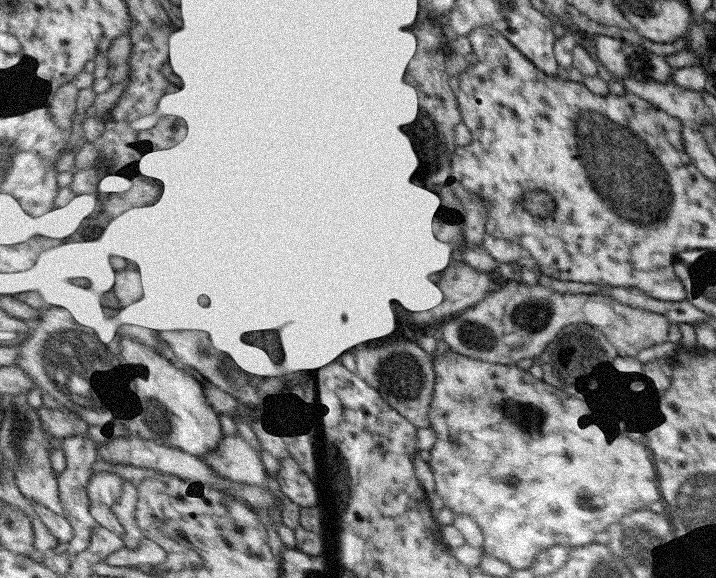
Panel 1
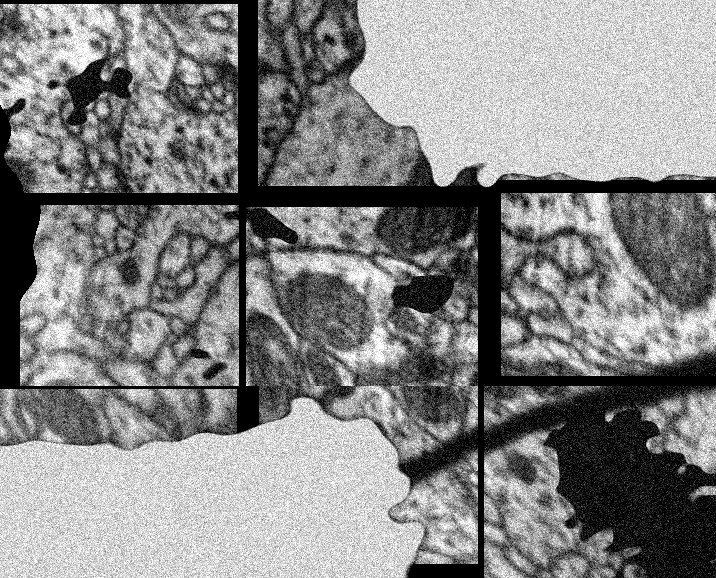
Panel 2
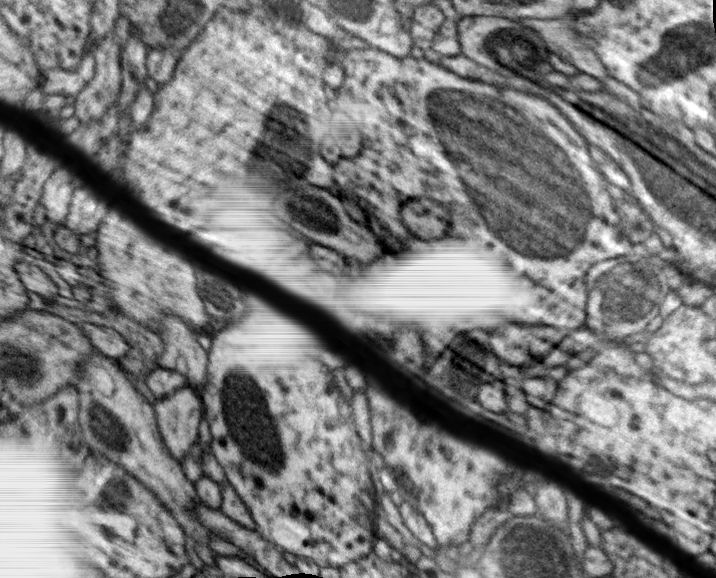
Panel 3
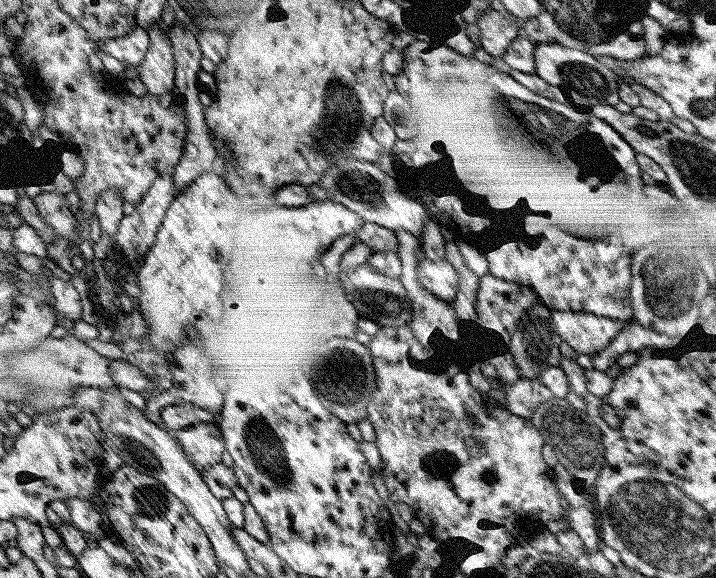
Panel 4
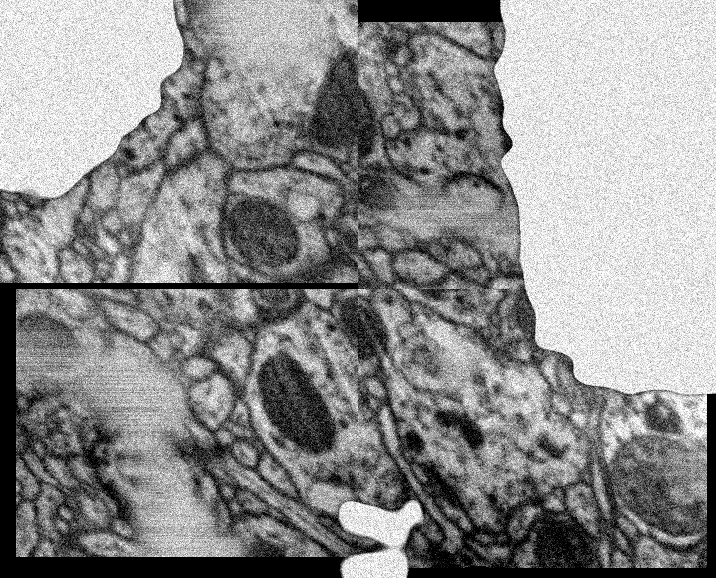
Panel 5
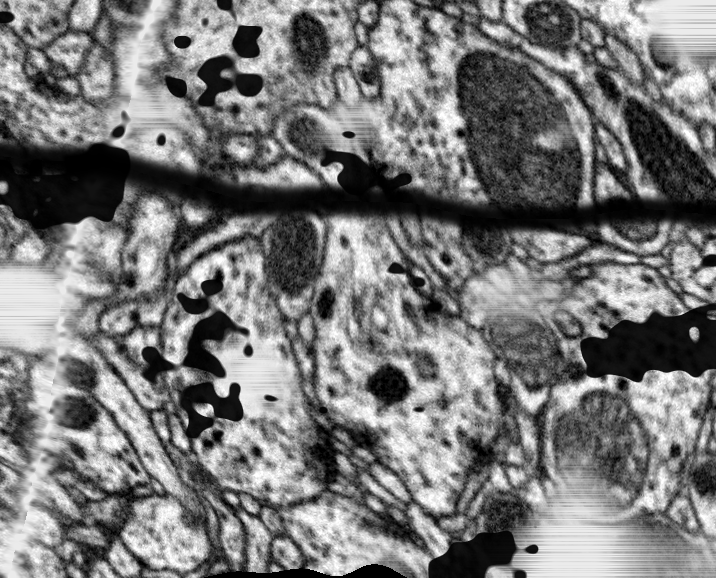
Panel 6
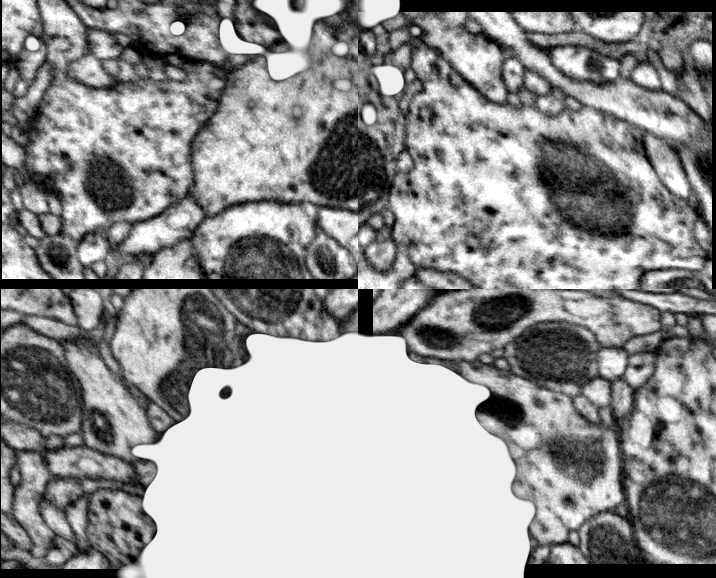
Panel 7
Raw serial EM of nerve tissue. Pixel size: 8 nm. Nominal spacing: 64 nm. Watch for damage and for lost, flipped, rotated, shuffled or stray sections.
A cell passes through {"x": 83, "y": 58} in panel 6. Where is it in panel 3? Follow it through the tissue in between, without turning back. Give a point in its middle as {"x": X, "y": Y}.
{"x": 60, "y": 82}

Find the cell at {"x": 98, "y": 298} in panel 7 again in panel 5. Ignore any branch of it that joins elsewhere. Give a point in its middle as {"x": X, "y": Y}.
{"x": 77, "y": 270}

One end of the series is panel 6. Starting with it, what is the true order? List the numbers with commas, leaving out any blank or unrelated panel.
6, 4, 3, 5, 2, 1, 7

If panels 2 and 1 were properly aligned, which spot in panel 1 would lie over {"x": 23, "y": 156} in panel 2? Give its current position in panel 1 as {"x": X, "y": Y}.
{"x": 0, "y": 142}

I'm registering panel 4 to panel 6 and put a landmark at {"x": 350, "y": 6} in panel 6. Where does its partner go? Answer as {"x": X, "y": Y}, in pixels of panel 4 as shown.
{"x": 375, "y": 60}

